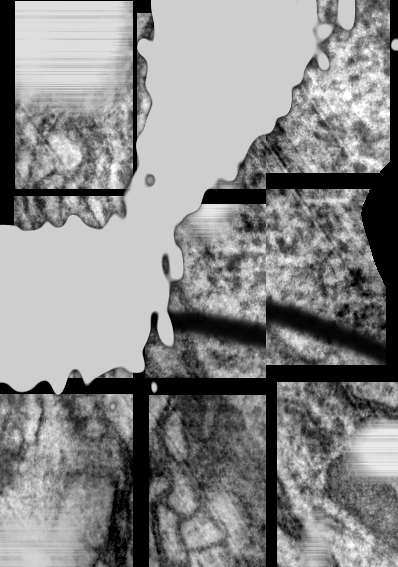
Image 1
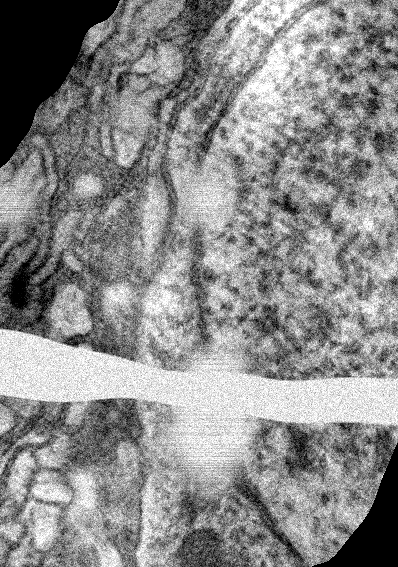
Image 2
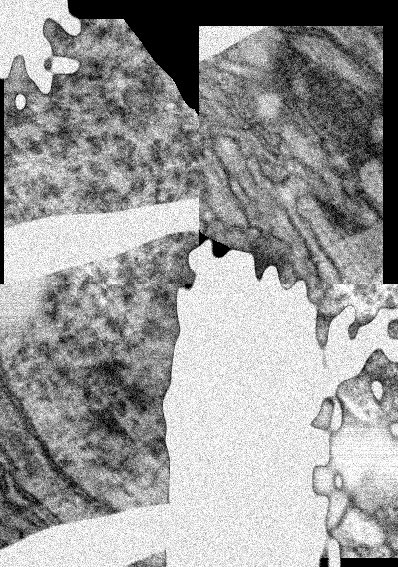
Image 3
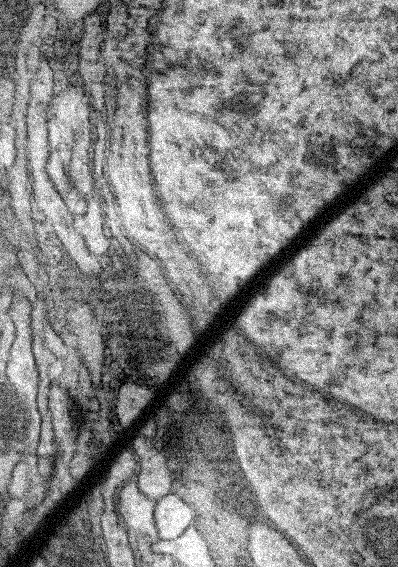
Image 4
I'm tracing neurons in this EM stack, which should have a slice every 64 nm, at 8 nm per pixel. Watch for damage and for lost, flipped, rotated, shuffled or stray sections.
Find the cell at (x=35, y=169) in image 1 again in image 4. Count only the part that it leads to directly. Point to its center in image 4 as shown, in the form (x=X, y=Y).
(x=60, y=134)

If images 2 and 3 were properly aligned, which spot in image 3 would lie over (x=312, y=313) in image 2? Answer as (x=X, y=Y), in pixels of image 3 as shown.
(x=89, y=201)

